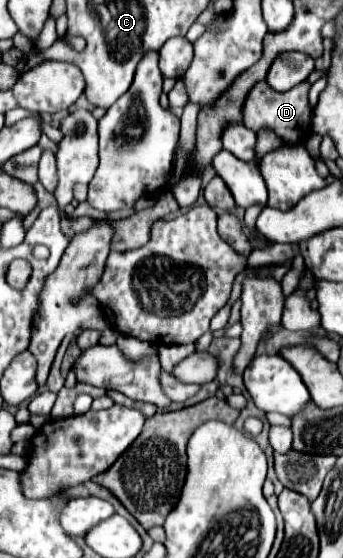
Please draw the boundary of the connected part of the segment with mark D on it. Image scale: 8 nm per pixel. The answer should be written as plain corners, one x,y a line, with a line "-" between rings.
264,80
254,84
254,88
246,96
246,104
242,106
242,122
258,132
262,126
272,128
284,144
304,144
310,134
310,120
312,120
312,108
308,104
308,82
302,82
294,86
288,92
274,92

